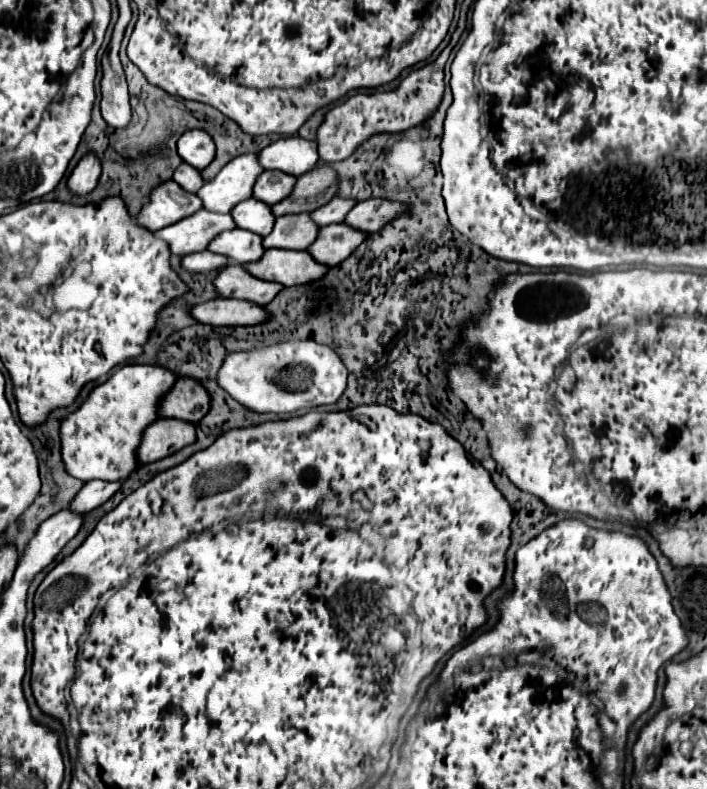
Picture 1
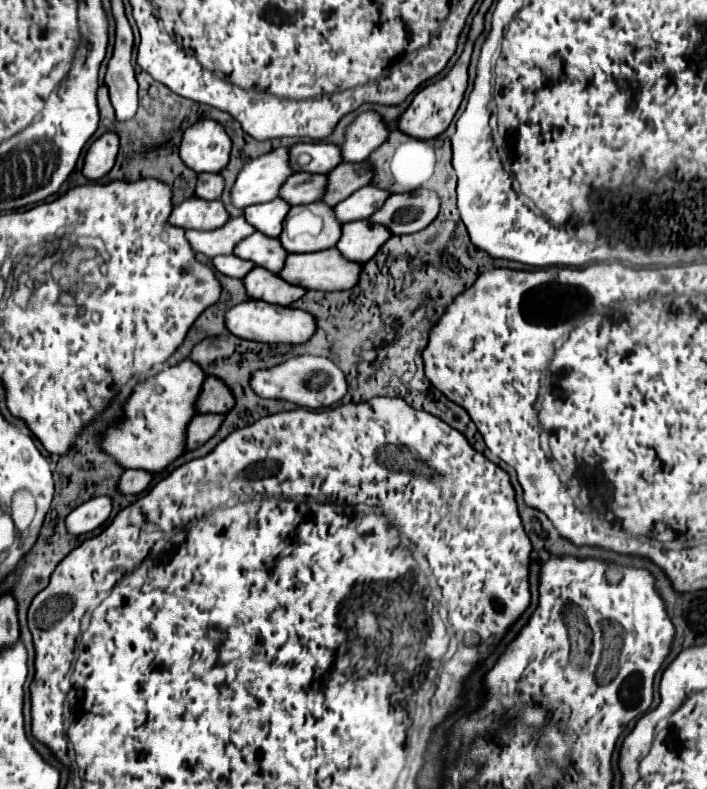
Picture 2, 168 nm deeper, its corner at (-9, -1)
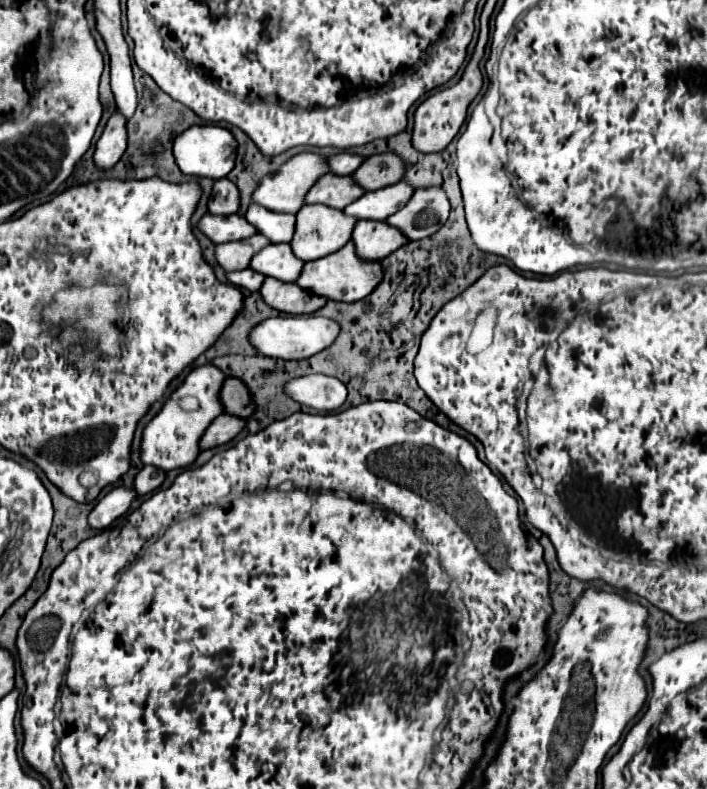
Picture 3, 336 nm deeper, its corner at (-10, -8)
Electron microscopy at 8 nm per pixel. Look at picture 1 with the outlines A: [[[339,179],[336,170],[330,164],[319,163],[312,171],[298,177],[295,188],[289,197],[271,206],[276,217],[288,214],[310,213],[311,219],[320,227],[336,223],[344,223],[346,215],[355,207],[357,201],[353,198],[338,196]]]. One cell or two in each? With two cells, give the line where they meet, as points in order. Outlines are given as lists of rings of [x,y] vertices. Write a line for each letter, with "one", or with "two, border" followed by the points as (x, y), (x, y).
A: two, border (337, 196), (333, 196), (325, 204), (315, 208), (310, 213)

